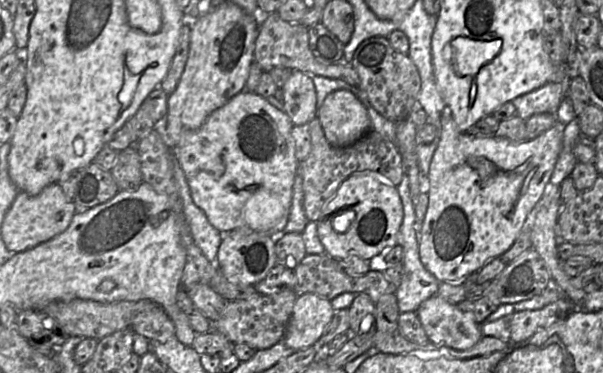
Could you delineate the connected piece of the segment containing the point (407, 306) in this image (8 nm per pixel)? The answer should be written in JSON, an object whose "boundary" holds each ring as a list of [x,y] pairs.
{"boundary":[[[404,173],[401,182],[397,185],[403,205],[403,221],[399,231],[399,243],[403,248],[403,275],[400,284],[396,287],[396,297],[400,313],[417,311],[420,304],[437,294],[441,281],[429,272],[420,260],[419,243],[415,230],[414,204],[410,194],[409,179]]]}

